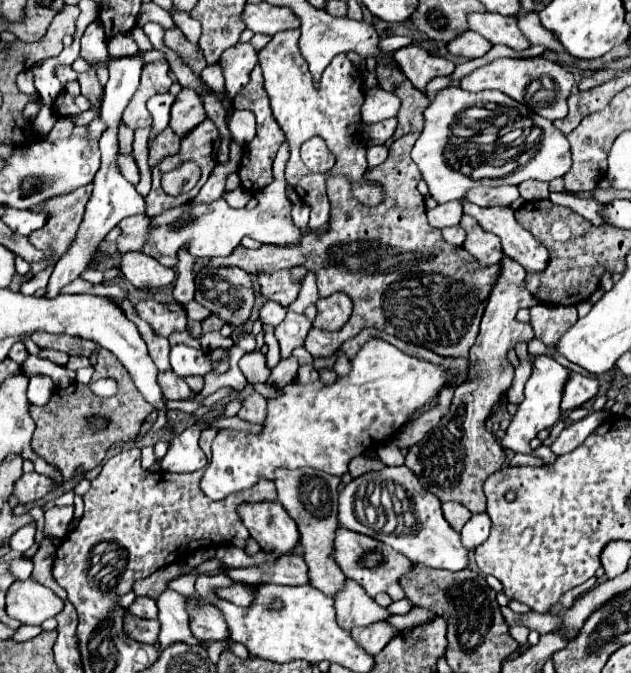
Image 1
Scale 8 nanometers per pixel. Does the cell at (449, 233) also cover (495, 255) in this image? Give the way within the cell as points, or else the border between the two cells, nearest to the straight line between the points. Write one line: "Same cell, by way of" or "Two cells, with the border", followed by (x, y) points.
Two cells, with the border (460, 224), (466, 230), (467, 233), (466, 240), (464, 241), (464, 244), (462, 246)

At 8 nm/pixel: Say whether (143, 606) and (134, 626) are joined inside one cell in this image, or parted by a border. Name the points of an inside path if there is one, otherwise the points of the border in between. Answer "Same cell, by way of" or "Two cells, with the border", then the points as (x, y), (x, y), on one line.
Two cells, with the border (128, 611), (130, 613), (133, 613), (134, 615), (137, 615), (138, 617), (142, 617), (142, 619), (157, 620)

